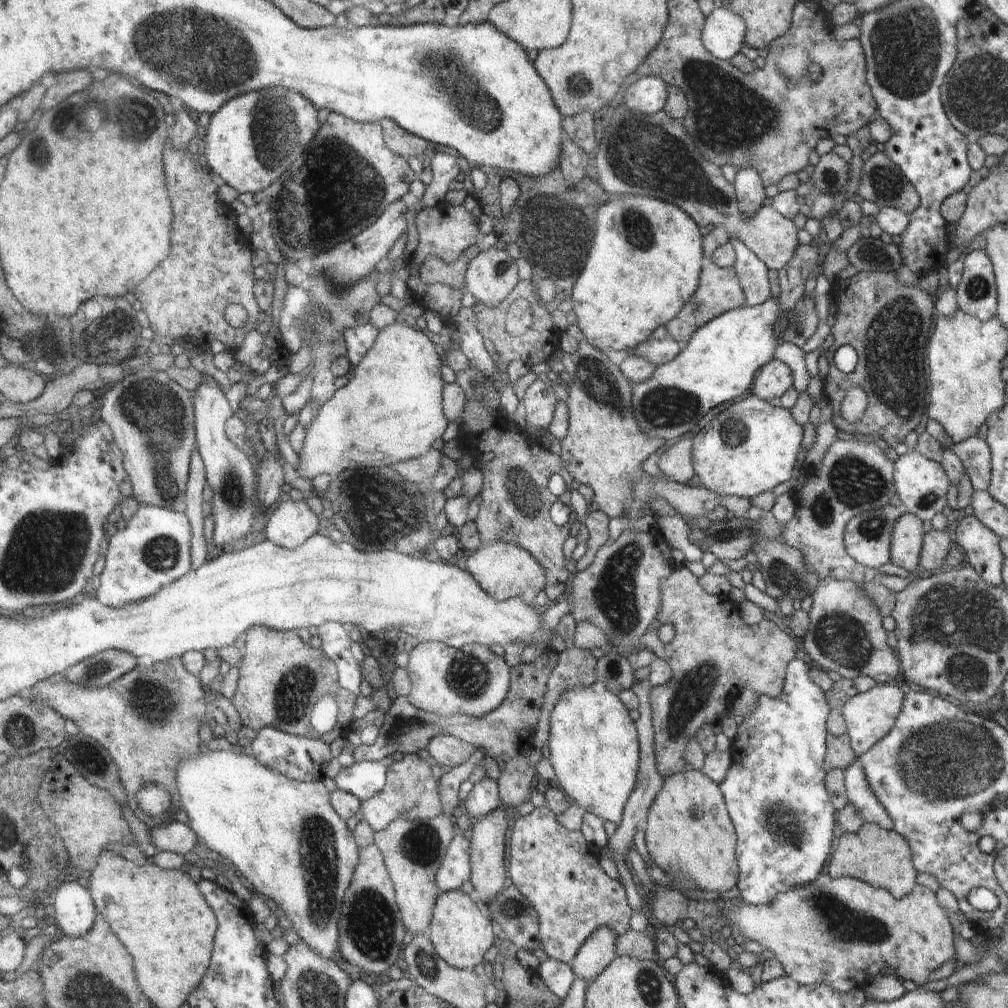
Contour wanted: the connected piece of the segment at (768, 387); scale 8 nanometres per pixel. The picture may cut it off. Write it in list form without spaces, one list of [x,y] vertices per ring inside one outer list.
[[[775,358],[760,370],[752,390],[758,398],[769,401],[772,398],[780,398],[792,387],[793,378],[790,368],[787,364]]]

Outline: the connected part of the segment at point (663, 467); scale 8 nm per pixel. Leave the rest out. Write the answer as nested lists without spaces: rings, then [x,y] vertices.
[[[683,438],[664,450],[658,458],[658,468],[665,478],[683,485],[695,482],[694,468],[692,468],[693,440]]]

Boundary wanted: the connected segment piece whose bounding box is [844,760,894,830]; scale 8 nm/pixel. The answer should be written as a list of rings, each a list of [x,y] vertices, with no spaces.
[[[859,760],[844,771],[844,778],[844,786],[848,792],[848,800],[850,800],[849,804],[856,808],[856,812],[862,816],[862,820],[894,830],[888,812],[878,802],[874,790],[868,786],[864,768]]]

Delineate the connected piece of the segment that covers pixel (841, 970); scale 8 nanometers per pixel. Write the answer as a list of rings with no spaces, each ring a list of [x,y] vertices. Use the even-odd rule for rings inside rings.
[[[822,871],[808,886],[778,894],[770,904],[752,906],[743,901],[734,908],[722,910],[722,916],[730,927],[738,928],[747,941],[754,940],[764,946],[766,955],[776,957],[791,979],[805,985],[828,984],[842,995],[883,975],[895,976],[902,982],[909,980],[922,987],[930,982],[928,976],[934,968],[956,956],[948,912],[938,904],[936,893],[924,885],[916,886],[912,893],[897,899],[885,888],[876,888],[852,877],[830,878]]]

